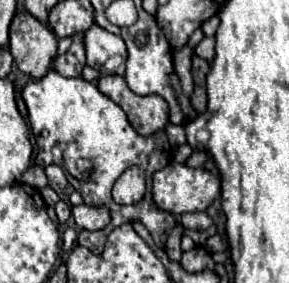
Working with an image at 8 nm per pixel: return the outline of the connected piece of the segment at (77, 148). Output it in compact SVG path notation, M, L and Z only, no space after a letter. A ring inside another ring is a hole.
M50 70L40 80L28 82L22 88L22 98L28 108L28 120L38 144L38 156L36 162L40 166L46 166L50 162L48 156L52 146L58 146L62 152L62 168L70 174L70 178L78 182L70 182L84 198L86 204L96 206L108 206L110 210L110 224L104 230L82 230L78 236L78 244L100 254L104 248L104 242L108 234L126 222L142 222L148 232L152 234L156 246L164 248L168 234L174 228L174 218L168 212L162 212L154 206L152 198L150 204L130 204L120 206L112 200L112 184L120 178L120 174L130 166L140 166L146 176L152 176L156 170L164 168L170 162L170 144L164 136L164 132L158 132L152 138L140 136L128 122L124 110L112 102L108 96L104 96L92 82L86 82L84 78L64 78L58 72Z

